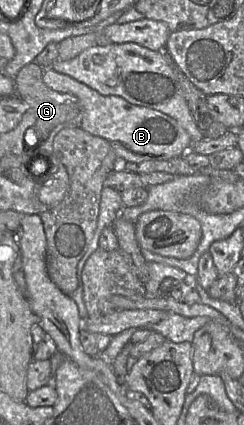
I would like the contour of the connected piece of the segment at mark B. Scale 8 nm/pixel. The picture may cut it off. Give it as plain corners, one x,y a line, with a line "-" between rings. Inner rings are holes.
44,68
43,82
51,89
75,96
83,107
79,128
106,139
120,163
162,160
181,156
191,149
192,140
179,123
162,112
134,105
120,96
101,95
87,85
52,68

